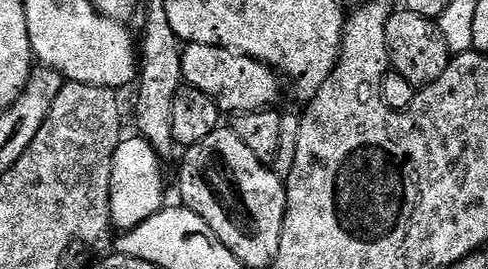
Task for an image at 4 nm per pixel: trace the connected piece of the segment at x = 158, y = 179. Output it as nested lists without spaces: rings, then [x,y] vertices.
[[[131,136],[131,140],[120,140],[115,157],[112,158],[110,223],[115,229],[118,227],[118,230],[140,226],[140,222],[161,212],[167,203],[166,176],[162,173],[163,157],[141,136]]]

